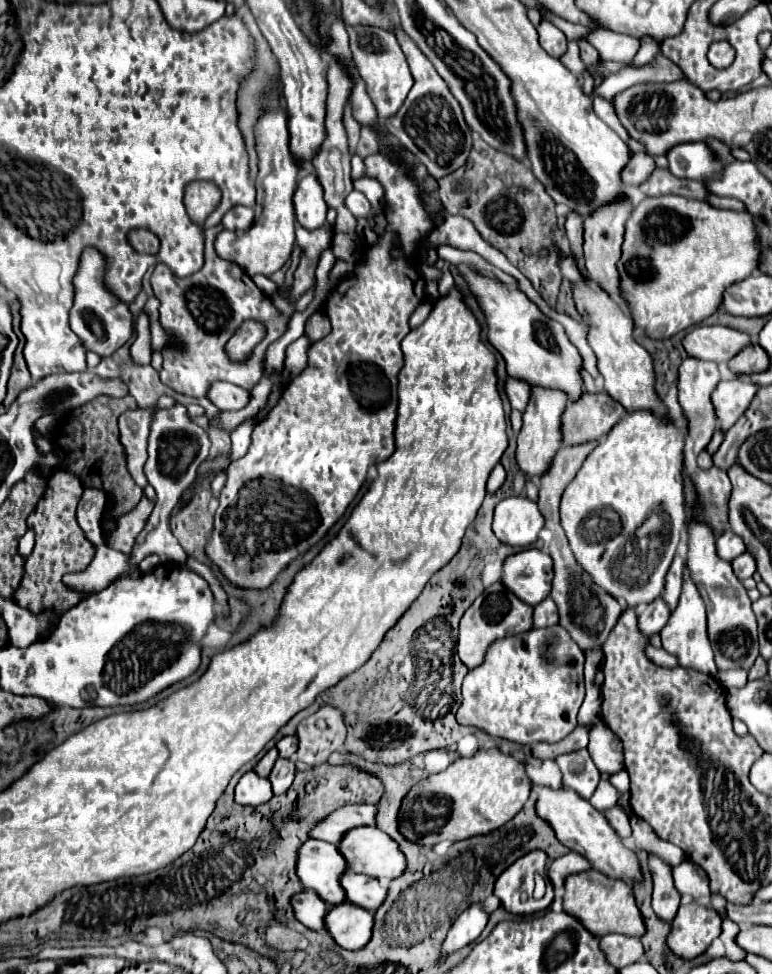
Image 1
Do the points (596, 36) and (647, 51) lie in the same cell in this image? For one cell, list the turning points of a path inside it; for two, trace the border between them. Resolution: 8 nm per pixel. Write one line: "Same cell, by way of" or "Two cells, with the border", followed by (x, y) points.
Two cells, with the border (630, 63), (631, 60), (633, 60), (633, 58), (635, 57), (635, 54), (637, 54), (637, 52), (639, 51), (639, 48), (641, 47), (641, 39)

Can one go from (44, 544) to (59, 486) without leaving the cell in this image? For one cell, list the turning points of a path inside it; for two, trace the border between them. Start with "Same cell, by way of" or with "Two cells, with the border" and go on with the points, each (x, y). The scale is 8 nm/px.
Same cell, by way of (52, 516)

